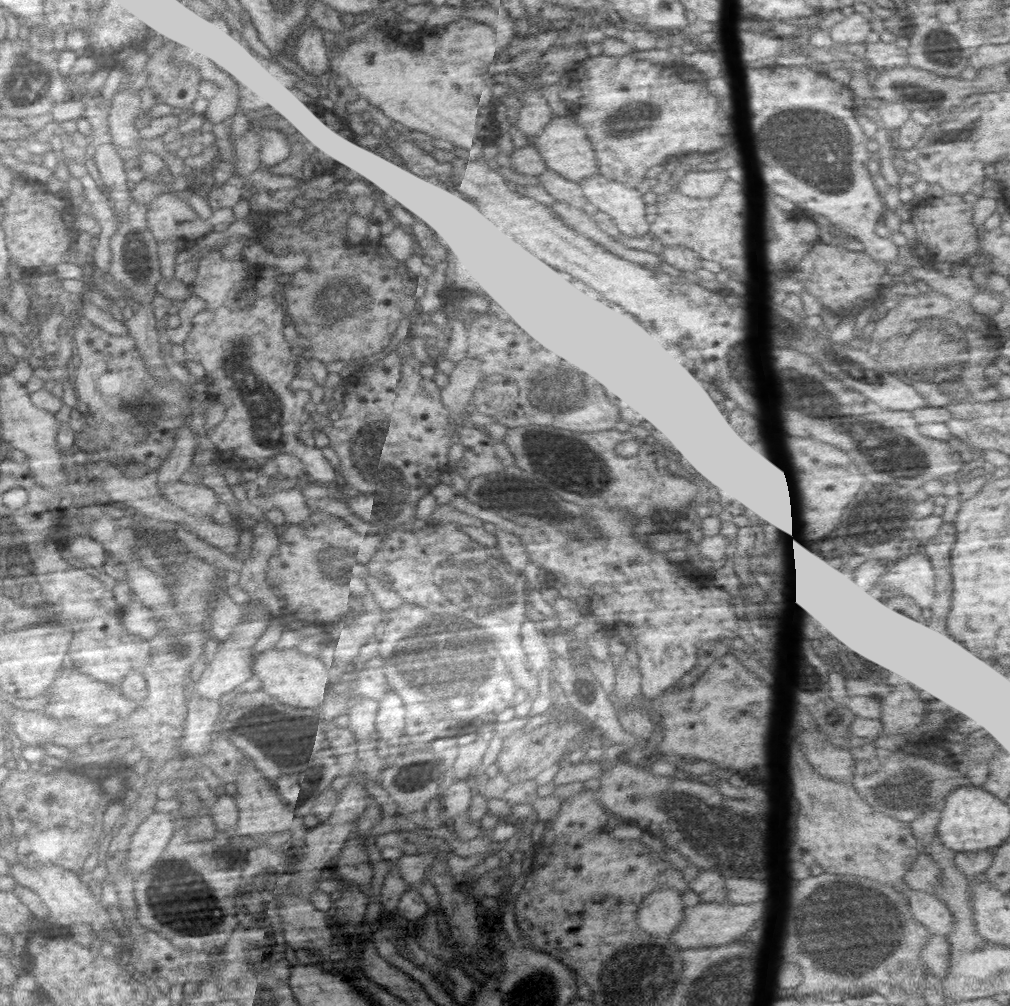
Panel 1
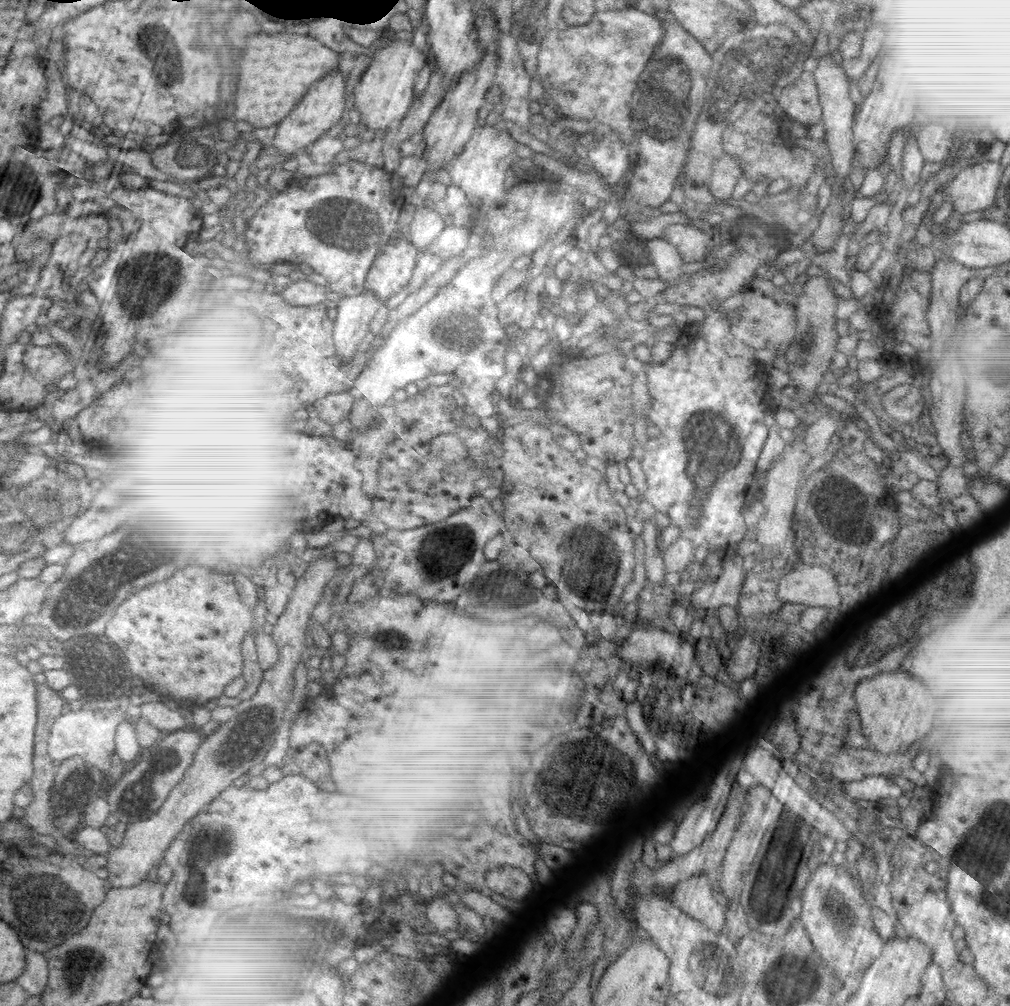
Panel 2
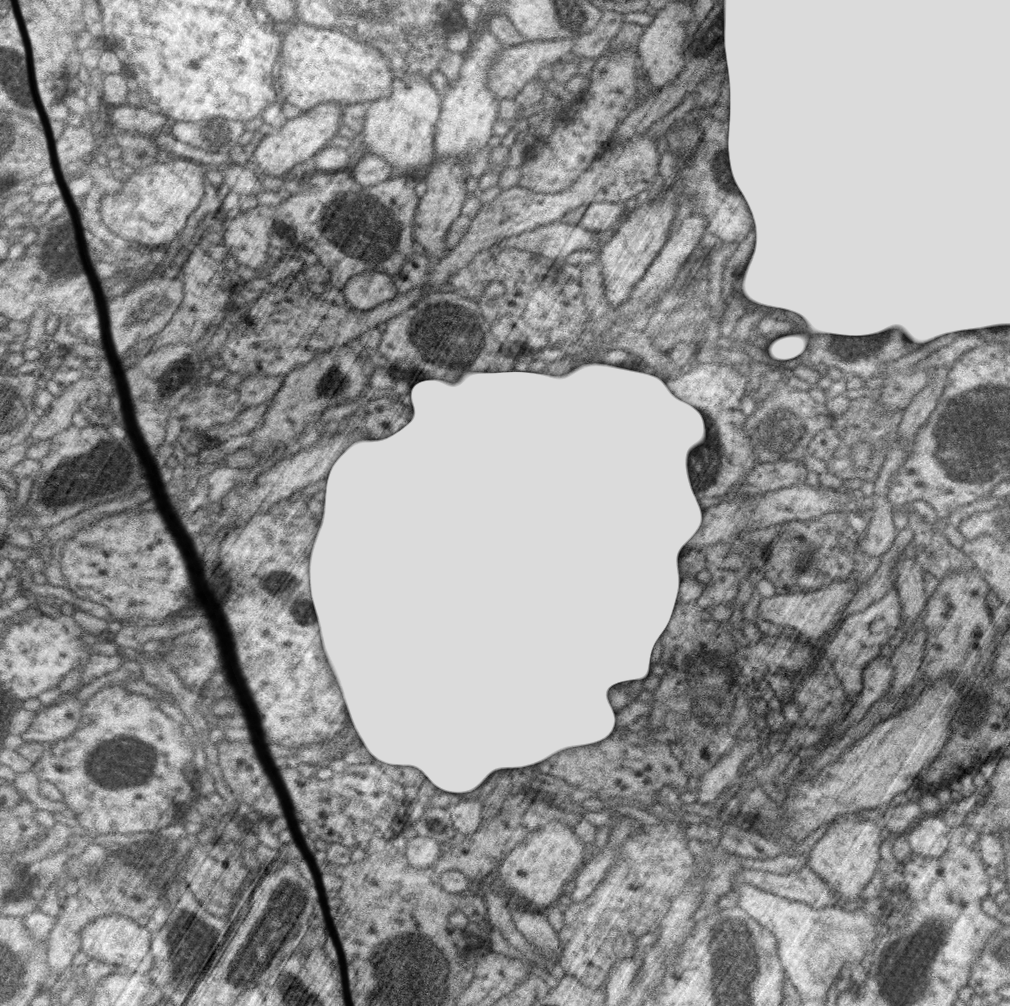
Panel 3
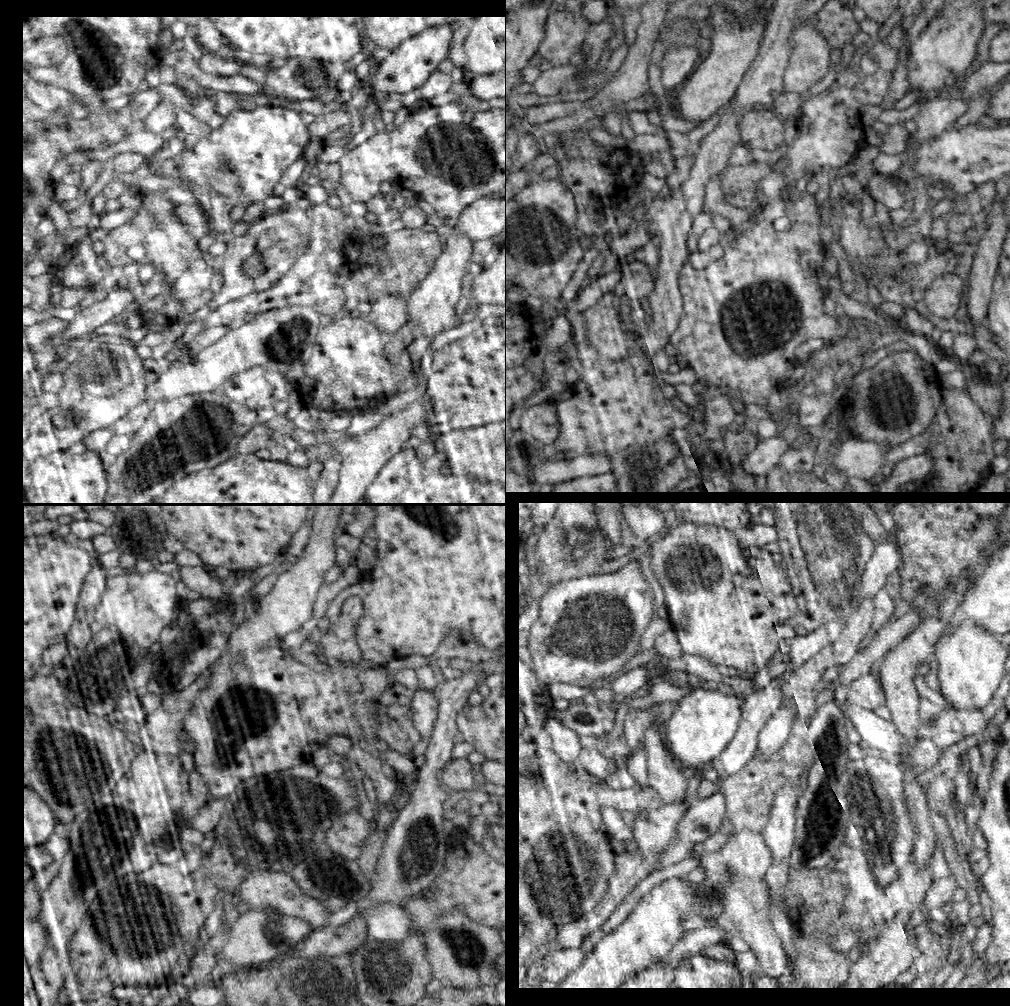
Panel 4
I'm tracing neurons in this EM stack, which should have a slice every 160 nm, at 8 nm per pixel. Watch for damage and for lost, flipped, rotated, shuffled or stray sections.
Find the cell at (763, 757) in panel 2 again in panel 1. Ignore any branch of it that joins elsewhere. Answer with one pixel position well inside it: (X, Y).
(229, 668)

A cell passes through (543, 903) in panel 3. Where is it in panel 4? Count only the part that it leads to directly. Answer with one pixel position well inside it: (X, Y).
(703, 722)

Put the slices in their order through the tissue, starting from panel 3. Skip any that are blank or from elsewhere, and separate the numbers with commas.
3, 4, 2, 1

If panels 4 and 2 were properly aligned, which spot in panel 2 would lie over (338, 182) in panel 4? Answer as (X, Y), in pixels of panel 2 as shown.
(232, 261)

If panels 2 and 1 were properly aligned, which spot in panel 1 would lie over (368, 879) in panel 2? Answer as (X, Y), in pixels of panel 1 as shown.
(658, 763)

